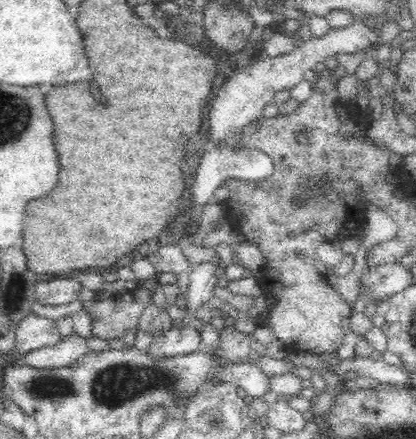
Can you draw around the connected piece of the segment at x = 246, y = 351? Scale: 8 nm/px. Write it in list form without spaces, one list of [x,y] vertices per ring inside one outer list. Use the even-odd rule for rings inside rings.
[[[236,329],[220,330],[221,349],[213,351],[223,362],[243,363],[251,362],[254,351],[257,350],[253,335],[243,334]]]

